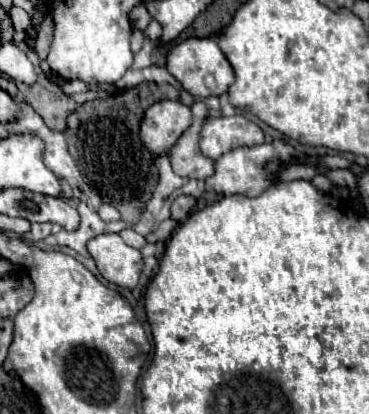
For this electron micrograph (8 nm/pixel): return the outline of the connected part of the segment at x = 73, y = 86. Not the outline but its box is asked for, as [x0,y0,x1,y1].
[62,80,89,95]

